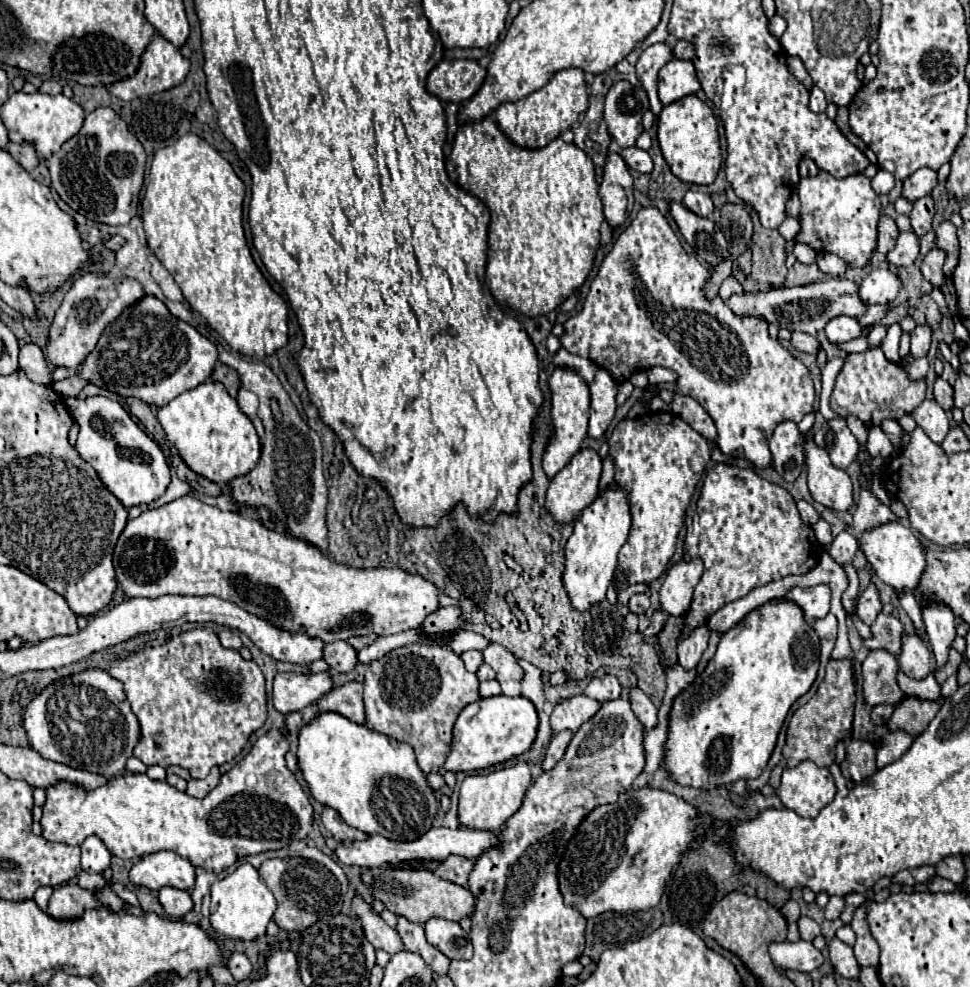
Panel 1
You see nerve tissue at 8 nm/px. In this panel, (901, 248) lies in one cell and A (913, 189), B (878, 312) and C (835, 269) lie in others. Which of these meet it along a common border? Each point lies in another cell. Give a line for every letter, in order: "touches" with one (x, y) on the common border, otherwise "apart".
A: apart
B: apart
C: apart

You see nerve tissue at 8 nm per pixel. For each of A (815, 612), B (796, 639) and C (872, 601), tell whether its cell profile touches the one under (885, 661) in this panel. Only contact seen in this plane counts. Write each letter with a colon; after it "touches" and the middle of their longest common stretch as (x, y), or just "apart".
A: apart
B: apart
C: apart

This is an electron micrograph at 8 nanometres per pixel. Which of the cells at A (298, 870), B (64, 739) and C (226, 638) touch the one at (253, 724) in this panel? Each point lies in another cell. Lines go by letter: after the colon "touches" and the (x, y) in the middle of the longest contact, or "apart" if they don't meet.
A: apart
B: touches (130, 707)
C: touches (223, 645)

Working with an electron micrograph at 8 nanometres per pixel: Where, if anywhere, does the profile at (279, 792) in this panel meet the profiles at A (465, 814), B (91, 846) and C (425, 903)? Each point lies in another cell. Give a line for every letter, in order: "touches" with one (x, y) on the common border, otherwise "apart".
A: apart
B: touches (101, 840)
C: apart

